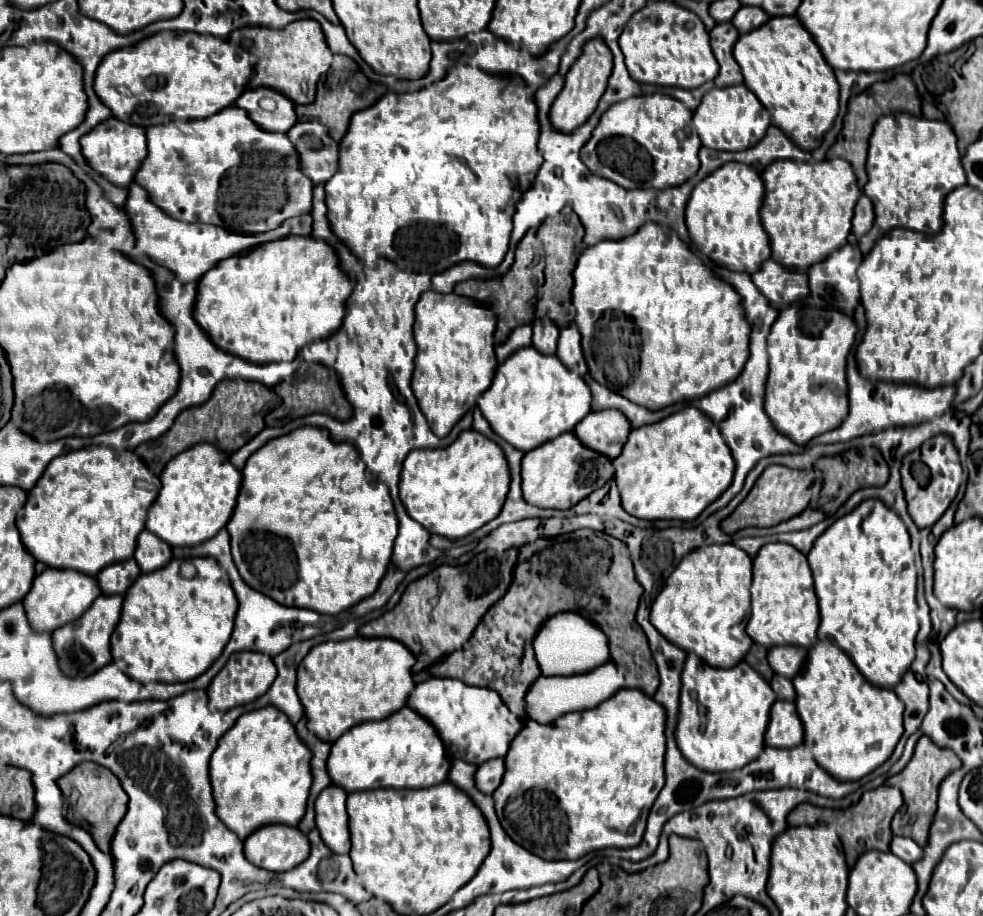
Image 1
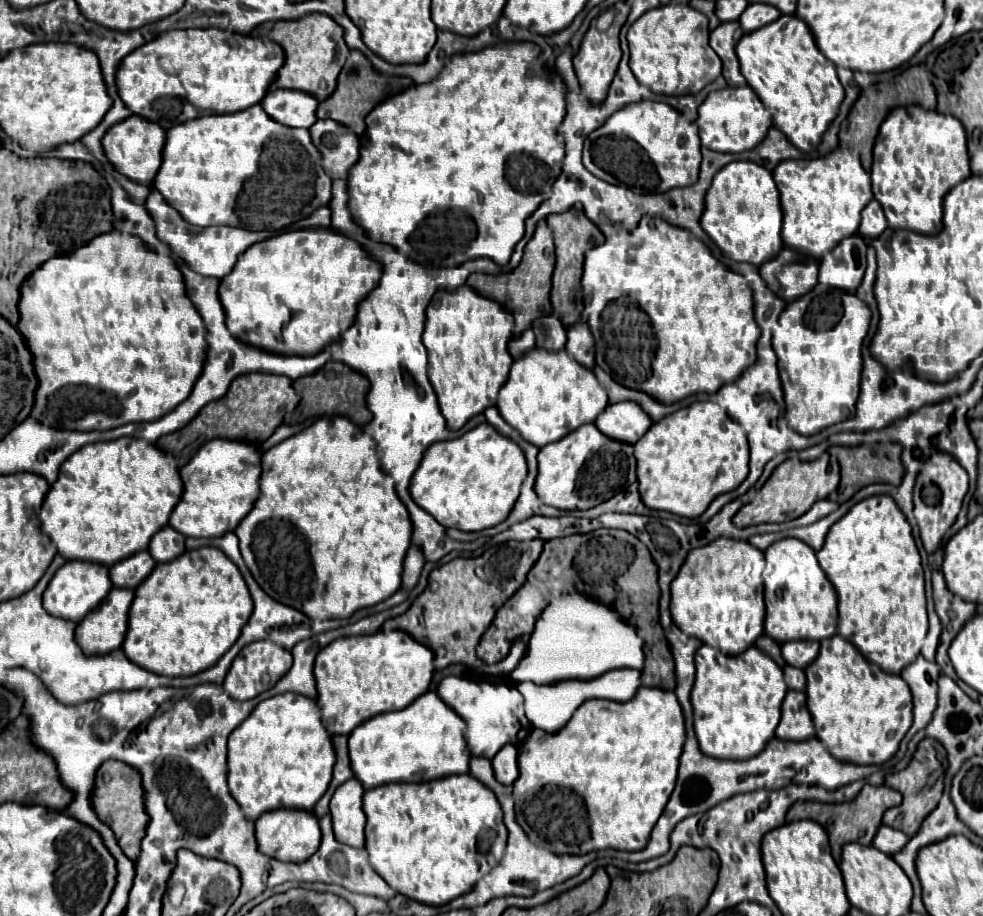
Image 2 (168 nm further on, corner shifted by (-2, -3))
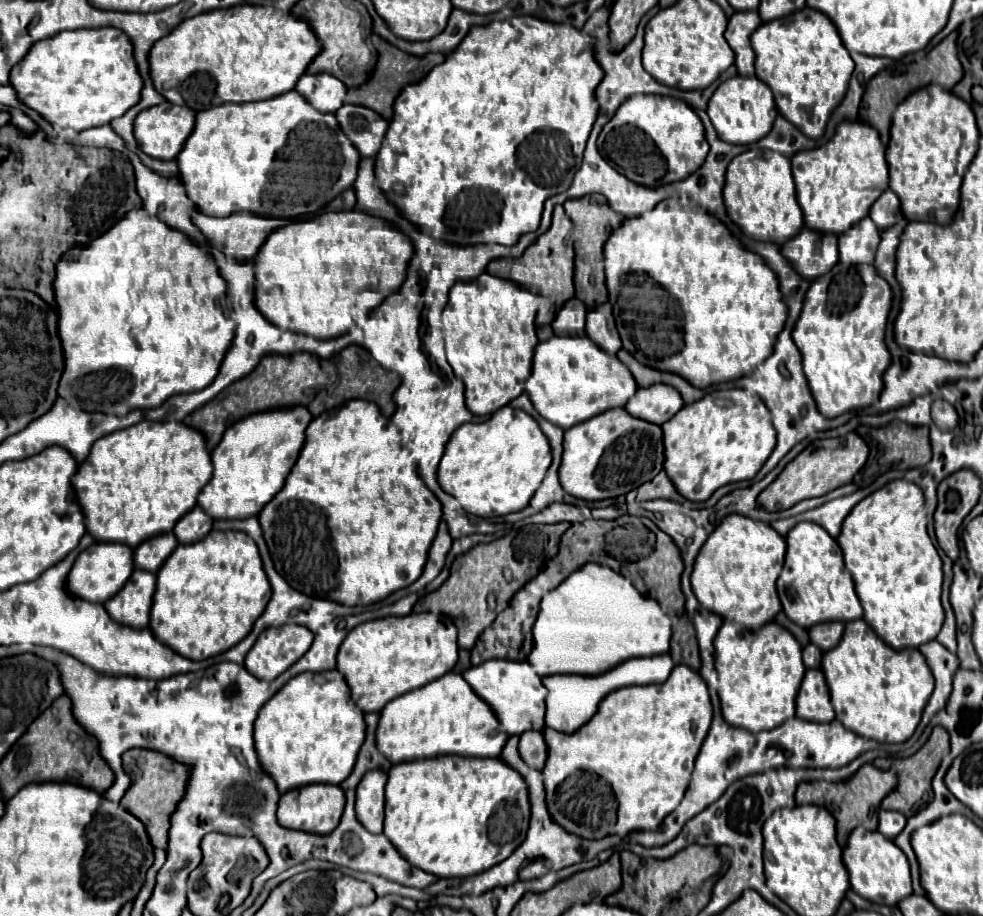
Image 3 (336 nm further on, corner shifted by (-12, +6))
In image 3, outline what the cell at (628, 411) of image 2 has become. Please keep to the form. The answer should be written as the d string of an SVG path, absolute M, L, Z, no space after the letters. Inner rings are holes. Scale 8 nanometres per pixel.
M654 384L650 388L638 388L638 392L624 406L630 416L648 420L652 424L664 424L684 406L680 394L666 384Z

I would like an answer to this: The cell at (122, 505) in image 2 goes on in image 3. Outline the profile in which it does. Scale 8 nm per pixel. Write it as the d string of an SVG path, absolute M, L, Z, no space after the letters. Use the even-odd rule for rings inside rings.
M138 422L126 430L112 432L94 442L88 460L84 460L74 478L72 488L80 504L86 532L96 542L118 542L136 548L144 540L172 532L174 524L196 504L196 496L212 476L210 452L204 436L180 422Z

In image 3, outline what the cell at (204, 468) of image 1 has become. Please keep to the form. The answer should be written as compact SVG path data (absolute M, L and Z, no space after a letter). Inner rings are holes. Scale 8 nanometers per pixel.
M296 406L260 412L232 424L228 432L224 432L220 444L212 450L212 478L202 488L196 506L214 520L256 516L284 486L284 478L296 462L304 442L304 428L310 420L312 414L304 406Z

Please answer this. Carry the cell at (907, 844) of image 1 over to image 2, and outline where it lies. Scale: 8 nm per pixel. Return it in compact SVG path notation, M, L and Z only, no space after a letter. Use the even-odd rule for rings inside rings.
M880 825L876 837L872 839L872 845L874 845L876 849L880 849L882 853L888 853L888 855L894 855L894 853L900 851L906 843L908 843L908 837L906 837L902 831L892 829L892 827L888 827L888 825Z

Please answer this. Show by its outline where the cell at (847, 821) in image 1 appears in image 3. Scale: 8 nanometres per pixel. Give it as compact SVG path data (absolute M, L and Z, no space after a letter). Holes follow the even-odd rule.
M862 766L850 780L838 784L820 784L820 782L802 782L796 790L796 804L816 804L832 812L838 822L838 844L844 848L848 834L856 826L864 826L868 830L876 830L880 802L888 796L898 784L898 776L894 772L882 772L874 766Z

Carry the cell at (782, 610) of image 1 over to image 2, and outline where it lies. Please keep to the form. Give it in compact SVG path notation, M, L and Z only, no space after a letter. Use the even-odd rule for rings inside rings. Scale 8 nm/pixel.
M786 537L766 549L764 571L766 623L764 631L778 643L812 639L820 641L836 633L838 627L838 595L834 585L822 571L816 551L800 539Z

